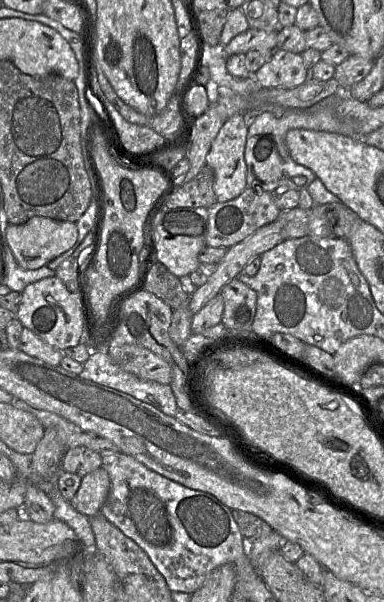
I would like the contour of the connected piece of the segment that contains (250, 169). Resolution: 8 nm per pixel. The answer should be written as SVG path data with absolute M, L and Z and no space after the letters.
M326 98L311 109L286 110L283 114L271 112L260 113L254 123L248 127L244 158L247 165L247 187L261 188L269 193L277 189L308 188L317 177L309 168L296 163L290 156L286 134L292 129L307 129L342 134L363 139L361 122L337 112L339 101L335 98Z

